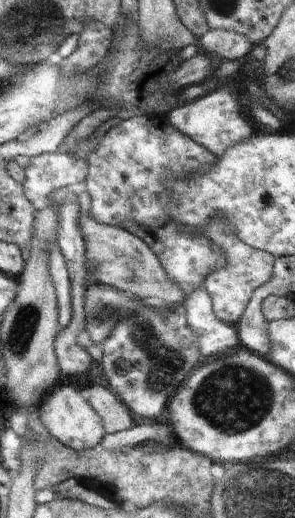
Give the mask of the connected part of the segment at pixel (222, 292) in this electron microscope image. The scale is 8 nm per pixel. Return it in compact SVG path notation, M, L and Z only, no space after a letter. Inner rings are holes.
M220 214L211 225L196 230L214 241L225 252L227 265L206 277L205 289L211 300L214 316L222 322L236 325L252 293L272 278L275 256L268 251L244 244L227 226L227 221Z

